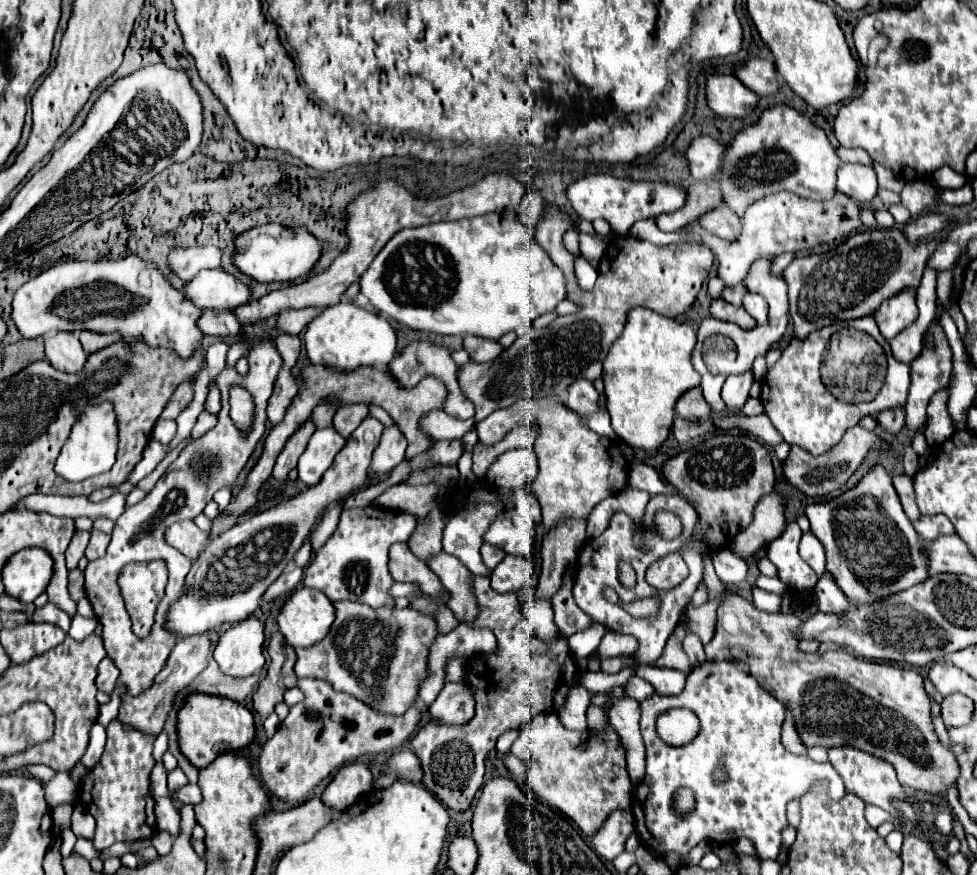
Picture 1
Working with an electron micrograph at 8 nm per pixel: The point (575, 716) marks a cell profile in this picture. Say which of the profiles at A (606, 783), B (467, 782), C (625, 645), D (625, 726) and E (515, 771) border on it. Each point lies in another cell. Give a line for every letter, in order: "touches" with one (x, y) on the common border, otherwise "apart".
A: touches (569, 728)
B: touches (567, 697)
C: apart
D: apart
E: apart

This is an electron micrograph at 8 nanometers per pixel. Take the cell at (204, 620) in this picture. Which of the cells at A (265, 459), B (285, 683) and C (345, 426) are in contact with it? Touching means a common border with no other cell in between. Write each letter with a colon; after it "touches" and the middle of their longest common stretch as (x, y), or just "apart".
A: touches (230, 527)
B: apart
C: touches (357, 426)

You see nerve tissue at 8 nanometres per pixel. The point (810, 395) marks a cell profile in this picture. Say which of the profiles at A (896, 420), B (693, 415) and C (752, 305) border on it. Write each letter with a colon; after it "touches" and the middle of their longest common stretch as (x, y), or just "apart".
A: touches (888, 409)
B: apart
C: apart

